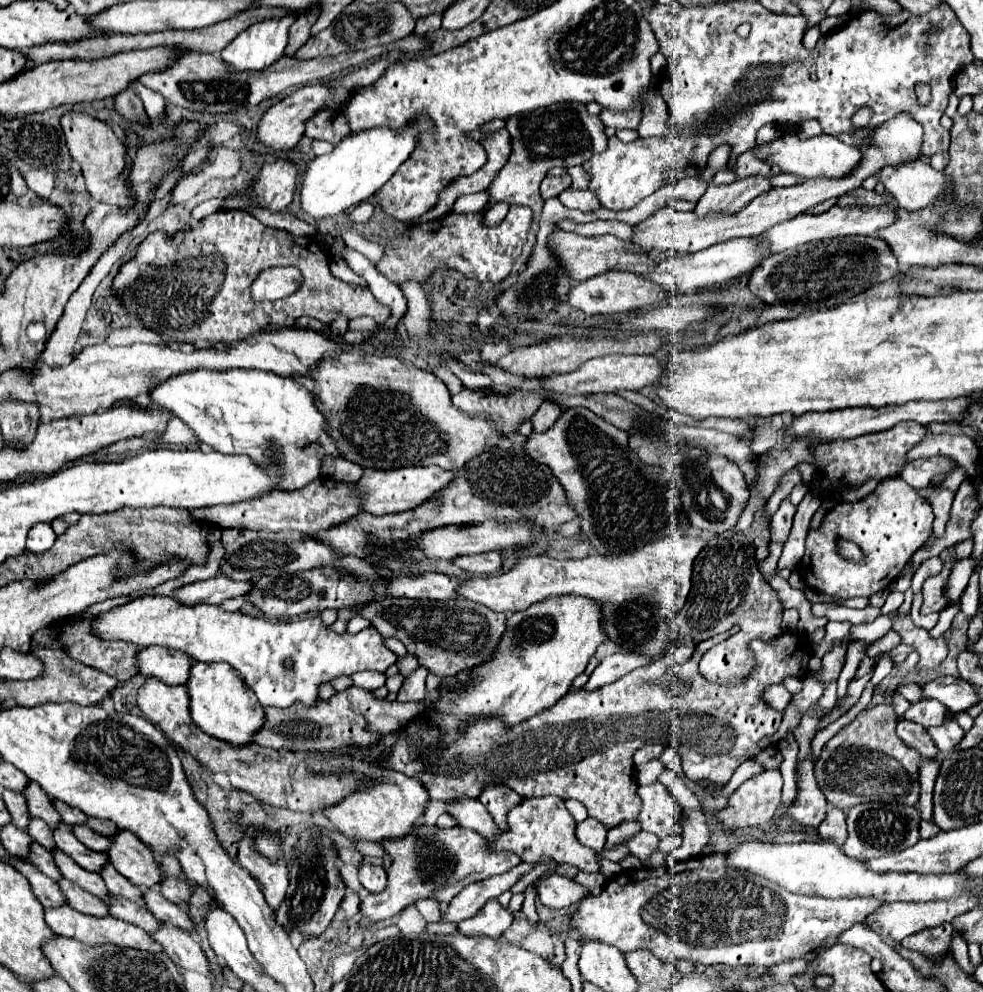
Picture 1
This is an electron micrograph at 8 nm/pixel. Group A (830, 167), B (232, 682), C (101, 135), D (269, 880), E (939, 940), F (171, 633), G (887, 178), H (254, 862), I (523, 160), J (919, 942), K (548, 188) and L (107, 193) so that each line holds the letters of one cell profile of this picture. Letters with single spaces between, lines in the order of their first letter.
A
B
C L
D H
E J
F
G
I
K

